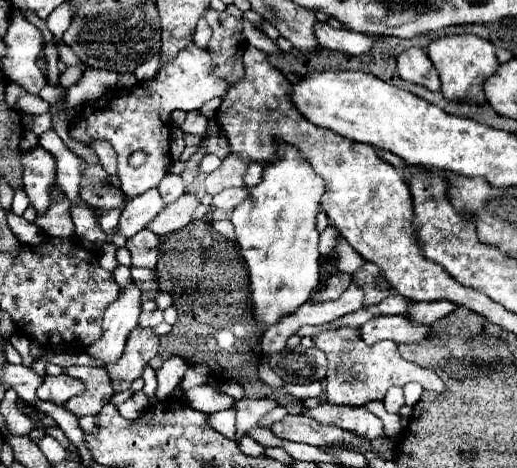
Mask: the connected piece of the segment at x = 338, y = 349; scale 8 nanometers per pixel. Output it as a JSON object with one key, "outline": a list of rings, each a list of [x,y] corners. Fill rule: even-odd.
{"outline":[[[339,327],[339,329],[325,329],[313,335],[315,347],[319,347],[329,361],[329,373],[325,377],[327,401],[335,405],[365,405],[385,397],[391,385],[403,387],[409,381],[421,383],[425,389],[431,391],[445,391],[443,381],[431,369],[417,367],[415,363],[405,361],[399,355],[395,341],[379,341],[375,345],[367,345],[361,337],[361,327]]]}

